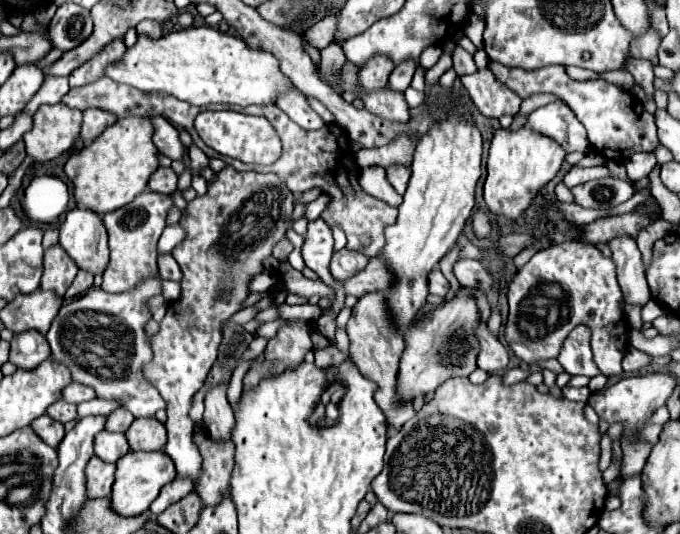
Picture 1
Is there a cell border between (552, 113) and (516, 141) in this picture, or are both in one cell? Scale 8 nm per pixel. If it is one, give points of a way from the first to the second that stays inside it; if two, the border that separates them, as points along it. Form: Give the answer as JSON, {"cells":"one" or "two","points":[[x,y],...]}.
{"cells":"two","points":[[526,125],[531,130],[543,134],[544,137],[554,140],[568,153]]}

